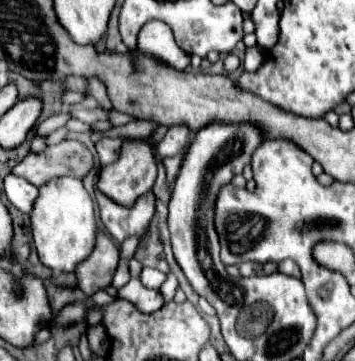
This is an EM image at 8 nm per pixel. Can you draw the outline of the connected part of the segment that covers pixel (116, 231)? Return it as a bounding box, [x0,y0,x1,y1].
[96,190,155,243]

